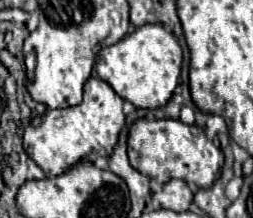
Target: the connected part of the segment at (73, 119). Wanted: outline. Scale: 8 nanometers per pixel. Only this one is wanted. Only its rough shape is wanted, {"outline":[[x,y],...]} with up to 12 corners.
{"outline":[[85,82],[81,104],[31,118],[23,148],[47,176],[109,158],[123,98]]}

